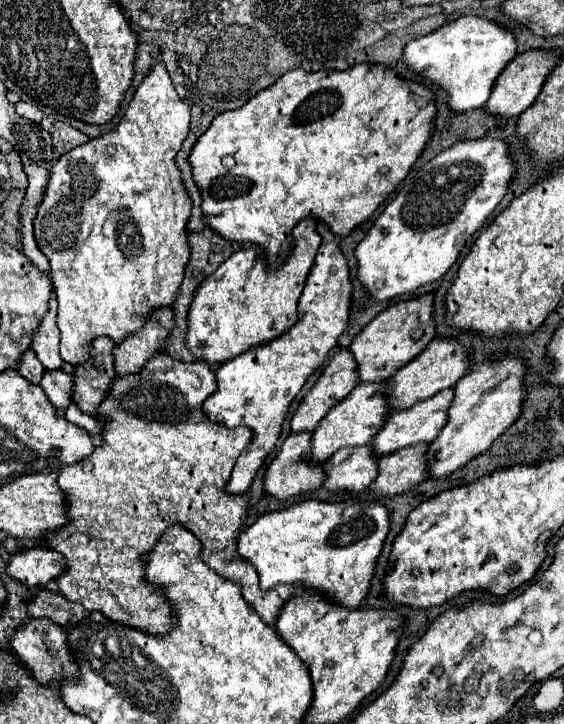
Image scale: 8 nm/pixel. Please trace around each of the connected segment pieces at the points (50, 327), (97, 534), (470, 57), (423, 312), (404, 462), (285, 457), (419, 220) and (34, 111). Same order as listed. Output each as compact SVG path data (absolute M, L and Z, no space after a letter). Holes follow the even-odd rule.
M52 287L48 311L44 313L36 331L32 333L32 351L36 353L36 357L40 359L40 363L46 369L62 367L58 343L60 343L60 333L58 333L58 327L56 327L56 289Z
M156 353L138 373L116 377L112 383L106 399L98 407L102 433L94 453L72 465L58 459L50 461L58 473L58 487L64 493L68 519L60 529L48 531L40 537L40 547L54 549L64 555L66 569L56 577L56 583L58 593L62 593L68 601L80 603L86 611L102 611L112 621L124 621L128 625L136 625L138 629L148 629L150 633L162 633L168 629L168 625L172 625L172 621L166 621L168 605L164 605L160 597L152 597L152 593L144 589L144 581L140 581L140 553L148 553L148 545L164 533L168 521L180 521L204 545L200 551L202 561L216 573L222 573L226 579L240 585L244 599L250 601L262 621L268 625L276 623L276 617L282 605L290 599L292 589L280 587L264 593L258 587L256 569L252 569L252 565L244 565L244 561L230 561L230 557L236 555L236 537L246 517L248 499L246 495L228 495L224 485L230 479L230 471L238 455L252 439L252 433L248 427L230 429L204 417L200 405L212 395L212 391L216 391L216 379L208 363L182 363L172 359L168 353Z
M460 17L434 33L412 39L402 53L402 65L418 77L440 87L448 97L452 113L464 113L478 107L490 97L492 85L506 63L516 55L514 35L484 17Z
M422 295L408 301L392 303L354 337L348 349L358 365L360 383L382 383L388 377L392 377L392 373L396 373L400 367L404 367L408 361L412 361L418 353L424 351L424 347L434 339L432 301L434 295ZM420 325L424 327L424 333L420 339L414 339L414 331Z
M412 445L408 449L398 449L392 455L378 459L378 475L368 487L370 493L394 497L406 493L424 477L424 449L426 445Z
M292 433L264 473L264 493L284 501L320 487L320 465L308 465L310 433Z
M468 139L438 153L422 169L410 173L398 195L378 215L366 237L354 249L358 263L358 281L372 301L388 301L400 295L410 295L418 287L438 281L458 259L466 241L486 223L500 199L516 167L508 157L508 147L498 139Z
M24 101L16 103L16 113L18 113L20 117L28 119L28 121L34 121L34 123L40 123L42 117L44 117L38 107L34 107L34 105L30 105L30 103L24 103Z

